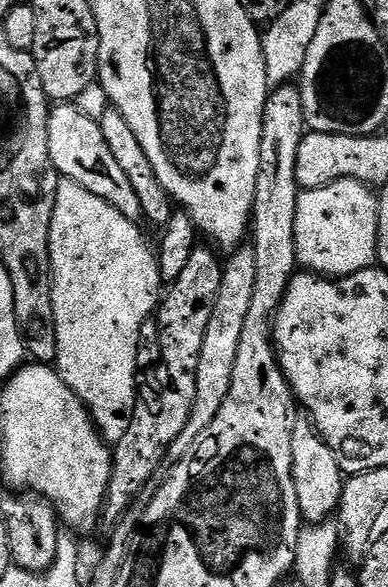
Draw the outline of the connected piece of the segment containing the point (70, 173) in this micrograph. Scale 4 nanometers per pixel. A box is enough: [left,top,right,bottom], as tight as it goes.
[48,105,142,221]

